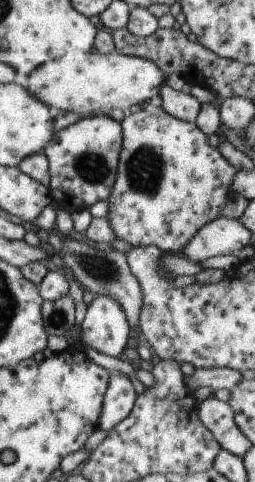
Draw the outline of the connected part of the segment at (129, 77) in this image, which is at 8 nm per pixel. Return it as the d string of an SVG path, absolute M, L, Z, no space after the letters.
M89 51L88 53L75 53L68 57L61 57L38 66L27 79L23 80L23 84L36 99L39 99L57 113L63 111L86 116L92 113L107 112L111 108L122 108L127 113L132 109L147 106L153 96L160 95L159 86L163 84L163 76L165 76L165 72L154 62L147 59L122 55L117 51L109 54Z

